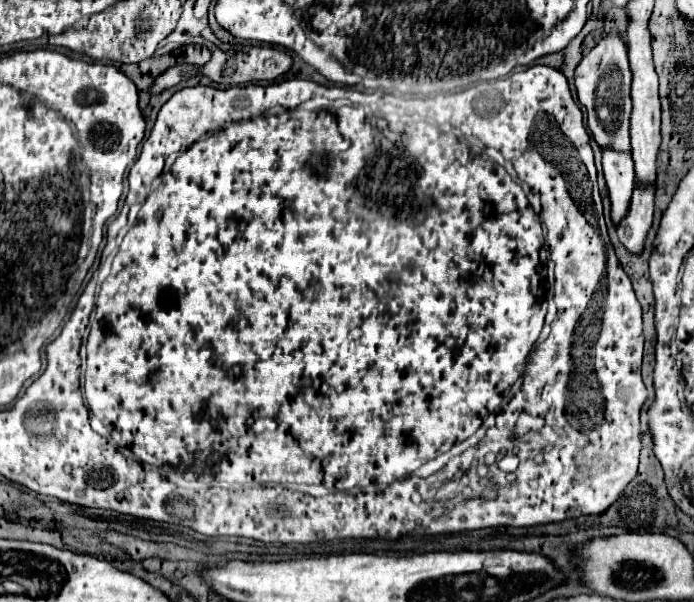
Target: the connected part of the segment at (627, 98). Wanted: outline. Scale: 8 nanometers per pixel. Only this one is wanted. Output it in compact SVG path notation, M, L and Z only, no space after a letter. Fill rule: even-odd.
M603 35L603 41L585 55L575 71L575 87L579 103L587 109L587 125L601 149L631 153L631 69L625 43L619 35Z

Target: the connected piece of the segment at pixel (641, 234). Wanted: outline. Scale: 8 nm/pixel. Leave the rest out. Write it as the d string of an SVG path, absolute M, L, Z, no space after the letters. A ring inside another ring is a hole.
M635 185L635 193L631 199L631 213L627 213L627 219L617 229L619 241L633 255L643 253L645 249L645 239L653 223L653 193L655 193L653 187L643 189Z

